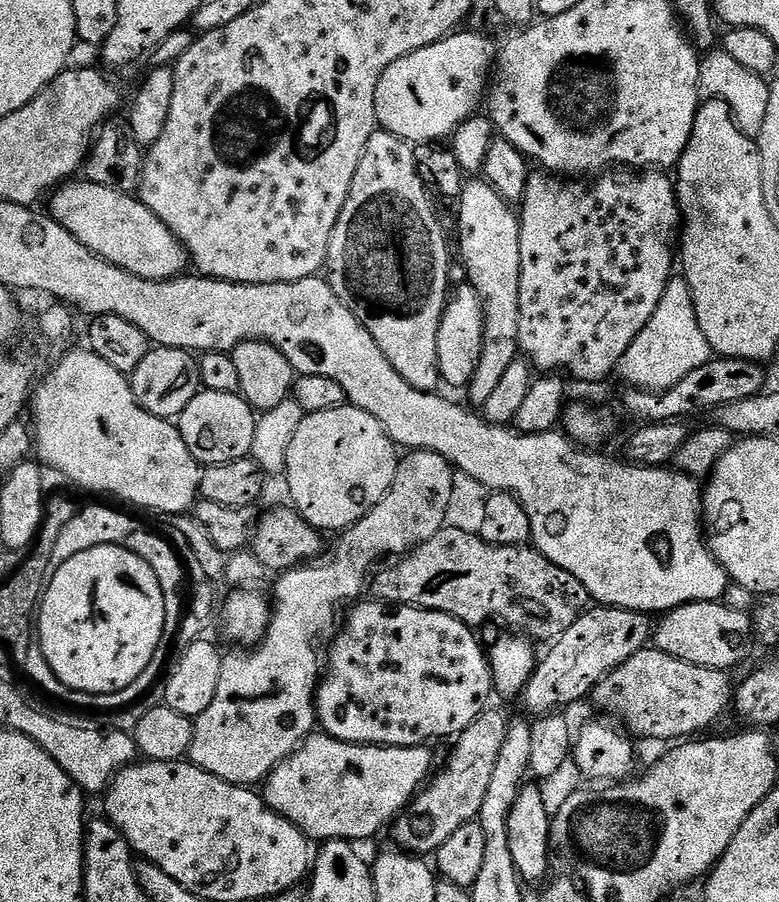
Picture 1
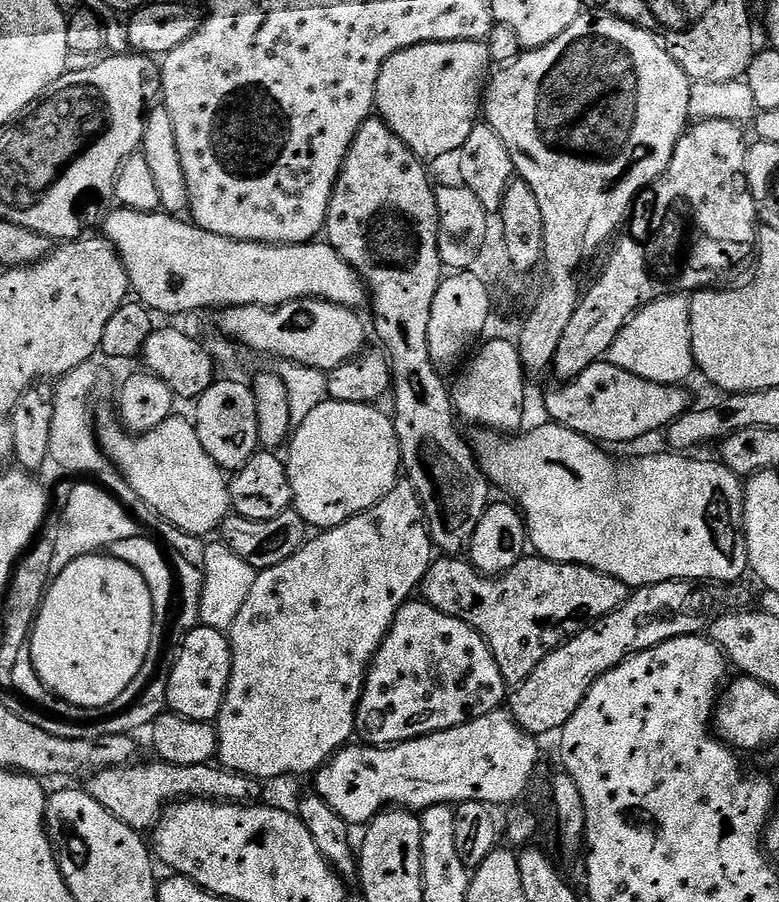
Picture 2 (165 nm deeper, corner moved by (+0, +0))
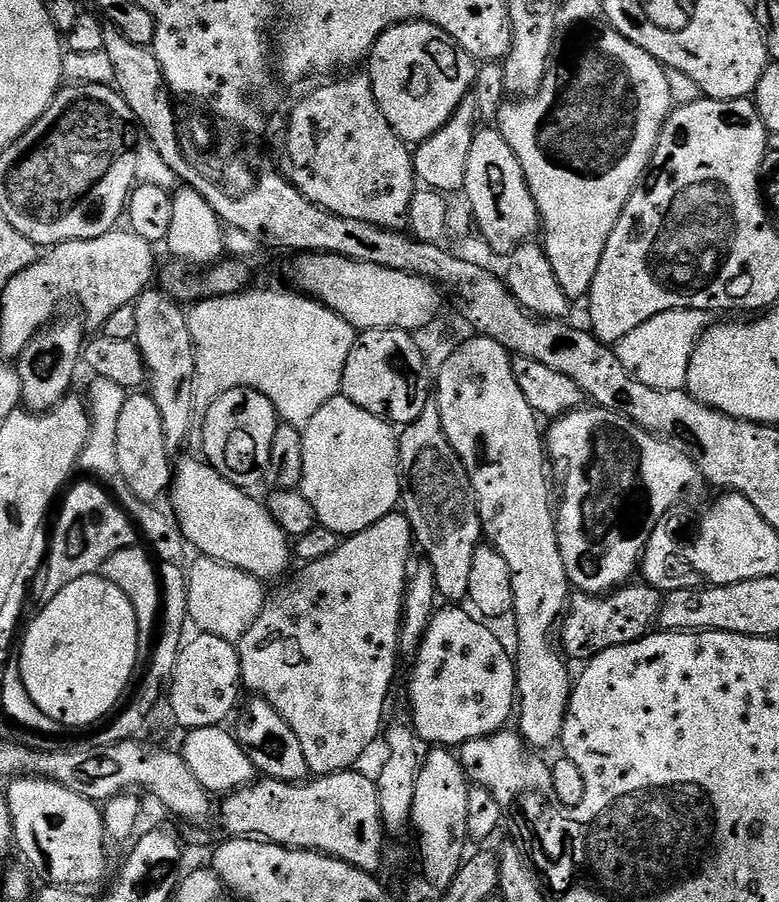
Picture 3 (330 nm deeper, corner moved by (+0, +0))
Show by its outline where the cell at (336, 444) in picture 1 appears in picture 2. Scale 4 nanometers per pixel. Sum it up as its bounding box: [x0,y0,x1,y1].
[286,398,401,530]

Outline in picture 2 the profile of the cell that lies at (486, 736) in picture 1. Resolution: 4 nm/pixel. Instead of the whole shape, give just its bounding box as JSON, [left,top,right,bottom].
[510,580,735,738]

